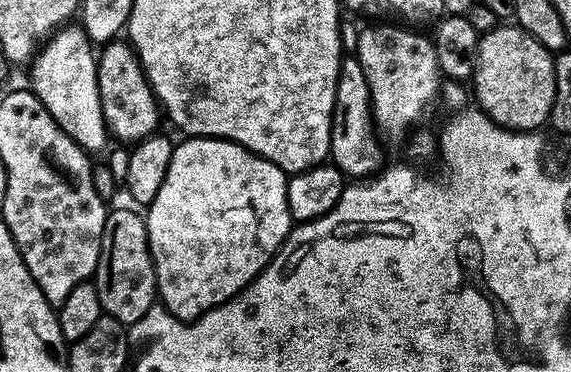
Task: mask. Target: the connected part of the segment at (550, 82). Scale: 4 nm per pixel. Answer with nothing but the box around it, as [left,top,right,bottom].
[473,25,555,131]

